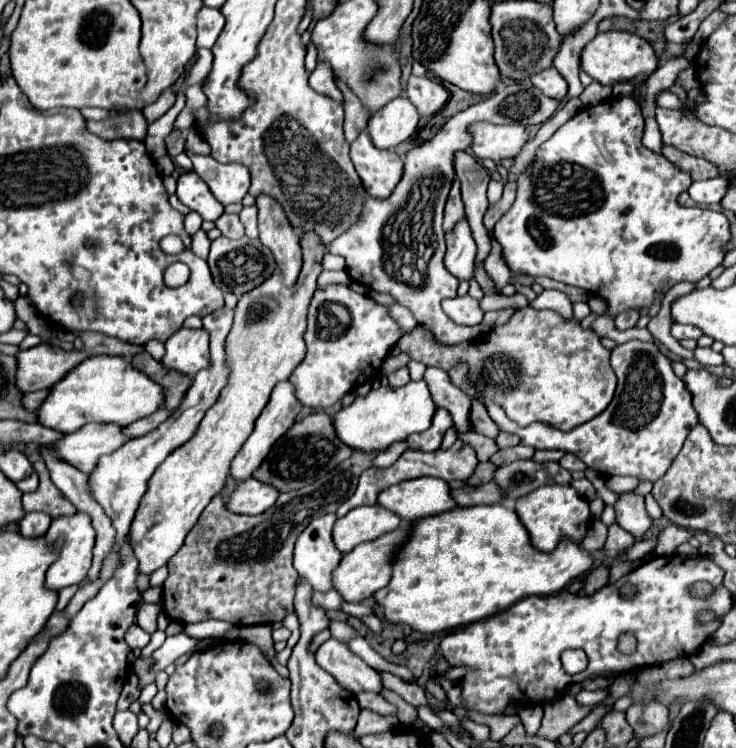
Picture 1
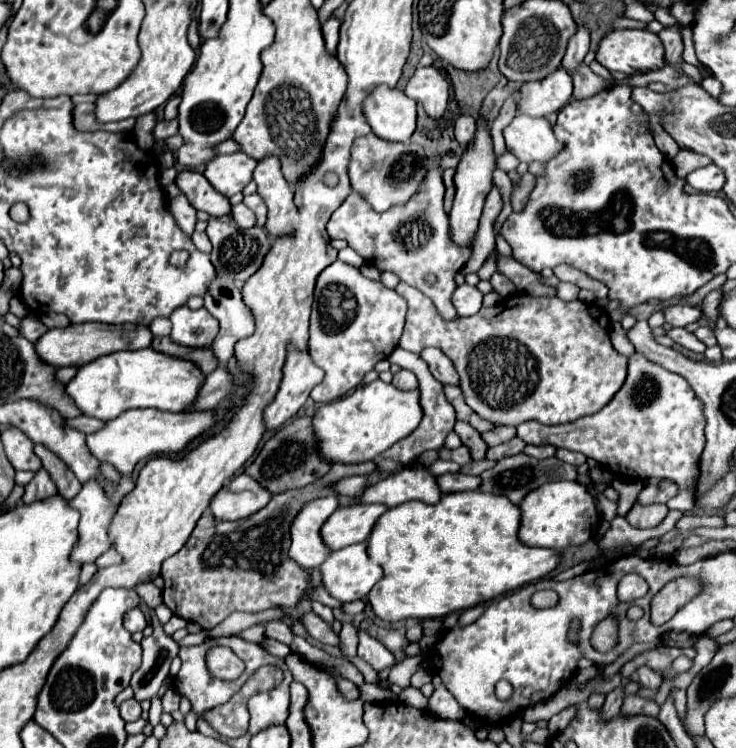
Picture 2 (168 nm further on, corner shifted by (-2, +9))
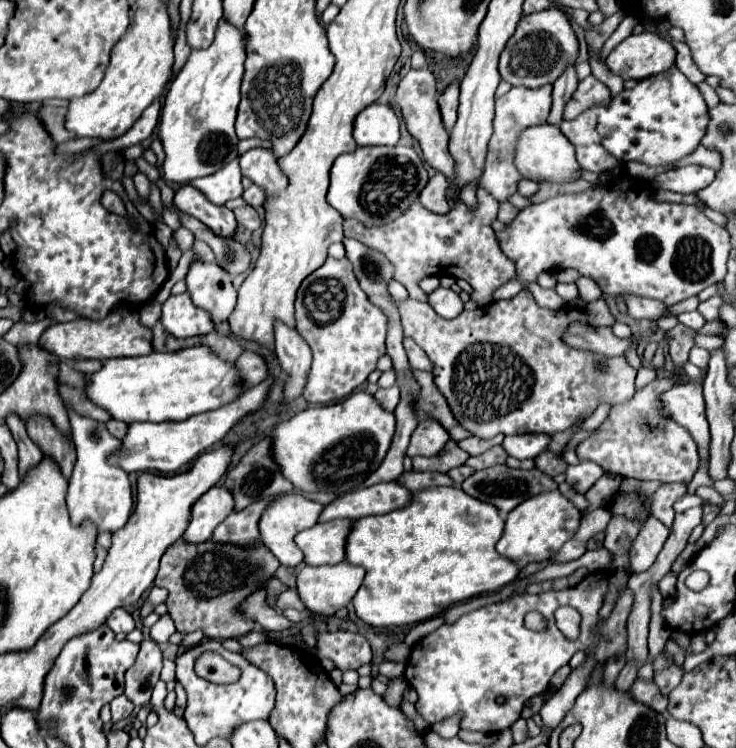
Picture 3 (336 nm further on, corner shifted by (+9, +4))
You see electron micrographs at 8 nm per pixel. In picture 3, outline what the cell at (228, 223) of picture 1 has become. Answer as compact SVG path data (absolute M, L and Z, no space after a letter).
M240 207L240 209L234 209L234 215L236 215L236 221L238 221L238 225L242 225L242 227L246 227L246 229L252 229L252 231L256 231L260 225L262 225L262 219L258 217L258 213L256 213L256 209L254 207Z

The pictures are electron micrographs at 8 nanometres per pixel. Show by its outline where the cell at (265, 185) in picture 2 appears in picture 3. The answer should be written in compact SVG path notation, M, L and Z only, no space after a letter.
M256 147L240 155L240 169L244 177L250 177L252 183L266 189L268 197L276 195L286 183L276 157L272 155L270 149L264 147Z

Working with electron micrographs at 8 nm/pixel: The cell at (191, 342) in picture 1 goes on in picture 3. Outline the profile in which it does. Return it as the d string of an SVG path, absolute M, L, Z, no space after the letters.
M188 293L170 295L166 299L162 305L162 323L178 339L214 331L212 317L204 309L196 307Z

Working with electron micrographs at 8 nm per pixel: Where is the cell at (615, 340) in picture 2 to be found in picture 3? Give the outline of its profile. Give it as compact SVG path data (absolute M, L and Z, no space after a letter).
M641 366L637 371L637 378L635 379L635 386L637 389L645 387L647 384L655 380L657 373L654 369Z

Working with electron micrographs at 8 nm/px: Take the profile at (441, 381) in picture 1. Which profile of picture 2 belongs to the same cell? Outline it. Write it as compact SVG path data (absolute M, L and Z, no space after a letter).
M425 348L421 352L421 358L429 364L429 370L437 382L441 382L443 386L459 386L459 374L453 362L439 348Z

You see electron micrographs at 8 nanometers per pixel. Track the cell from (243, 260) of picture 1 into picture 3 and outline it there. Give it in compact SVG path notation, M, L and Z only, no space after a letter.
M180 213L180 223L194 235L194 239L200 239L212 247L212 251L216 255L216 263L220 267L224 267L230 275L238 275L248 269L250 255L240 241L214 235L204 223L196 221L196 217L188 217L188 213Z

